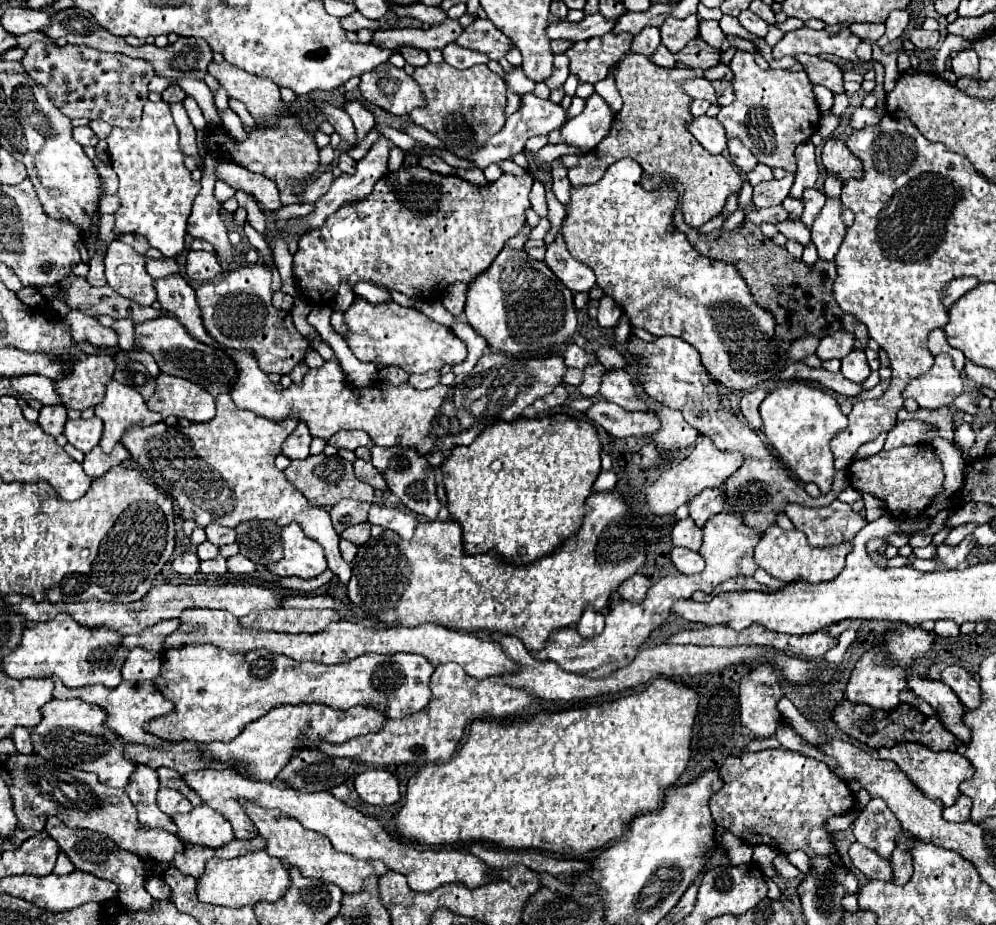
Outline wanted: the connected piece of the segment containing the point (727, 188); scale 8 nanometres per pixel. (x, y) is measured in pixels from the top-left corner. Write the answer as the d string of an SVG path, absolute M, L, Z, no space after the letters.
M626 54L616 70L616 86L624 100L624 108L616 114L608 136L594 150L580 156L580 166L568 170L572 186L594 184L604 176L608 166L622 158L632 158L648 174L670 174L682 182L686 188L682 196L682 214L688 226L700 228L720 214L726 198L732 192L740 192L744 180L732 162L722 154L708 154L686 128L686 122L692 118L692 98L684 94L682 82L694 76L696 72L690 68L660 68L646 56Z

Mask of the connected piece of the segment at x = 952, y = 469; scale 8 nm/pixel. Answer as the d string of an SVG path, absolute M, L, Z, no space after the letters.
M934 438L930 444L932 444L936 456L940 456L942 466L944 466L944 474L946 474L944 494L940 494L940 498L936 498L936 502L932 502L932 506L928 506L928 510L926 510L926 516L936 516L938 510L952 506L956 490L960 490L962 480L964 480L966 462L962 458L962 452L954 444L950 444L948 440Z

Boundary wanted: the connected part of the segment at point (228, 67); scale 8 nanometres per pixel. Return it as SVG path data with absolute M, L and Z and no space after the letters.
M228 62L210 64L208 74L226 88L230 98L244 102L256 122L272 122L278 116L280 90L272 80L256 78Z

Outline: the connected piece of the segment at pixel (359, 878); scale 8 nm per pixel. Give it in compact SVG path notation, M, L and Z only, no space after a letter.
M240 798L240 802L244 804L244 810L246 810L248 818L256 824L258 834L266 840L264 850L270 856L280 858L284 864L296 866L308 878L318 878L322 882L334 882L338 888L342 888L342 892L354 894L354 892L362 890L362 882L368 876L372 876L372 874L382 876L384 872L388 872L388 868L382 862L364 862L360 858L352 858L350 854L336 852L332 848L332 844L328 842L328 838L324 838L322 834L316 834L312 830L302 828L302 824L294 818L284 818L278 810L262 808L262 806L258 806L254 802L248 802L244 798Z

